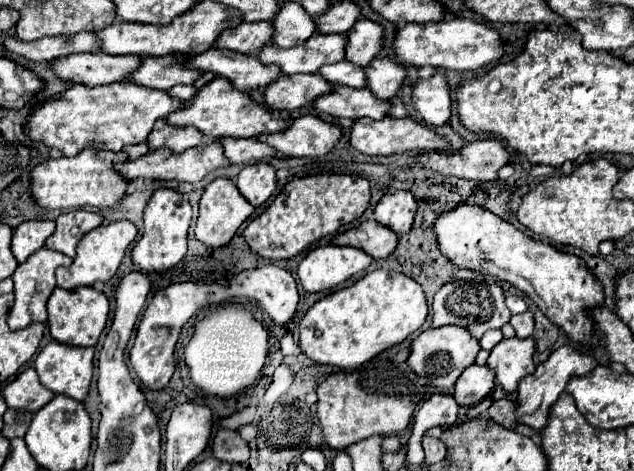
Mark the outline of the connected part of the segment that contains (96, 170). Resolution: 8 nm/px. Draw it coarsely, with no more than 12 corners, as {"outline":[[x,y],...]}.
{"outline":[[124,152],[44,160],[30,194],[48,210],[106,208],[130,180]]}

